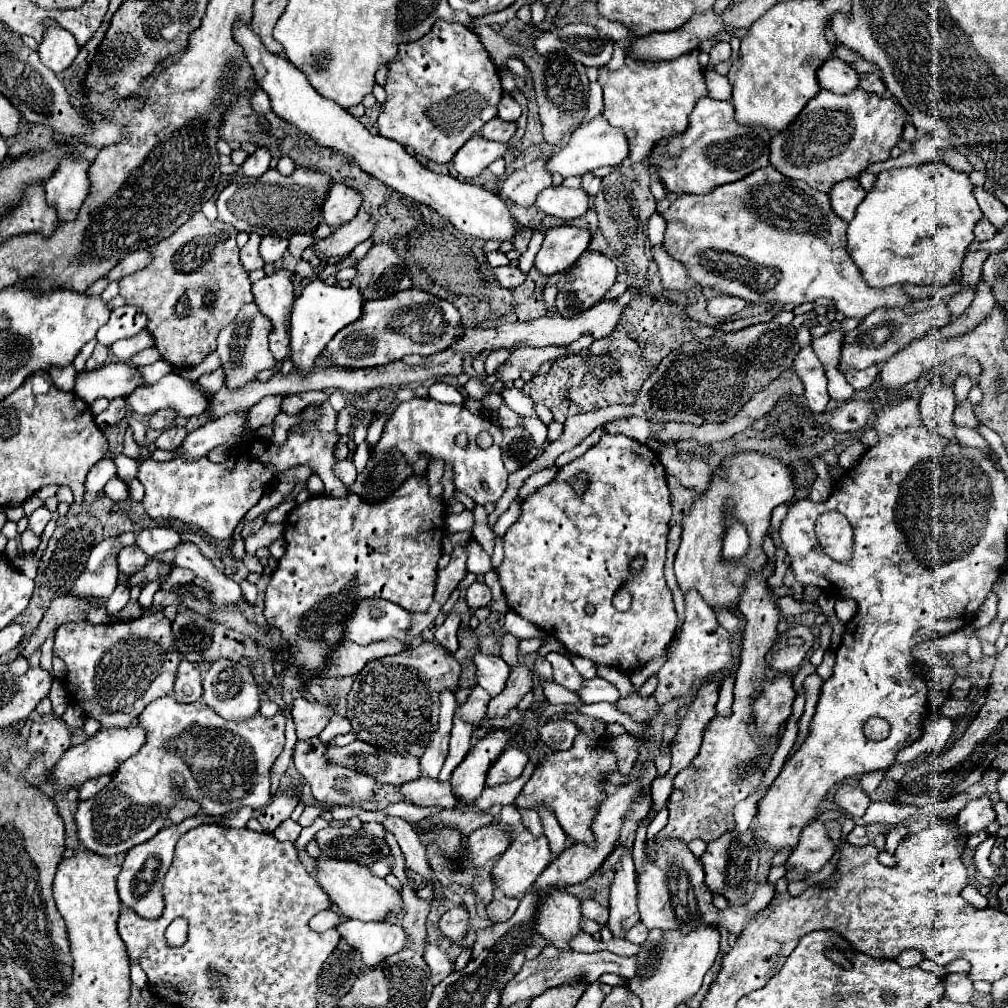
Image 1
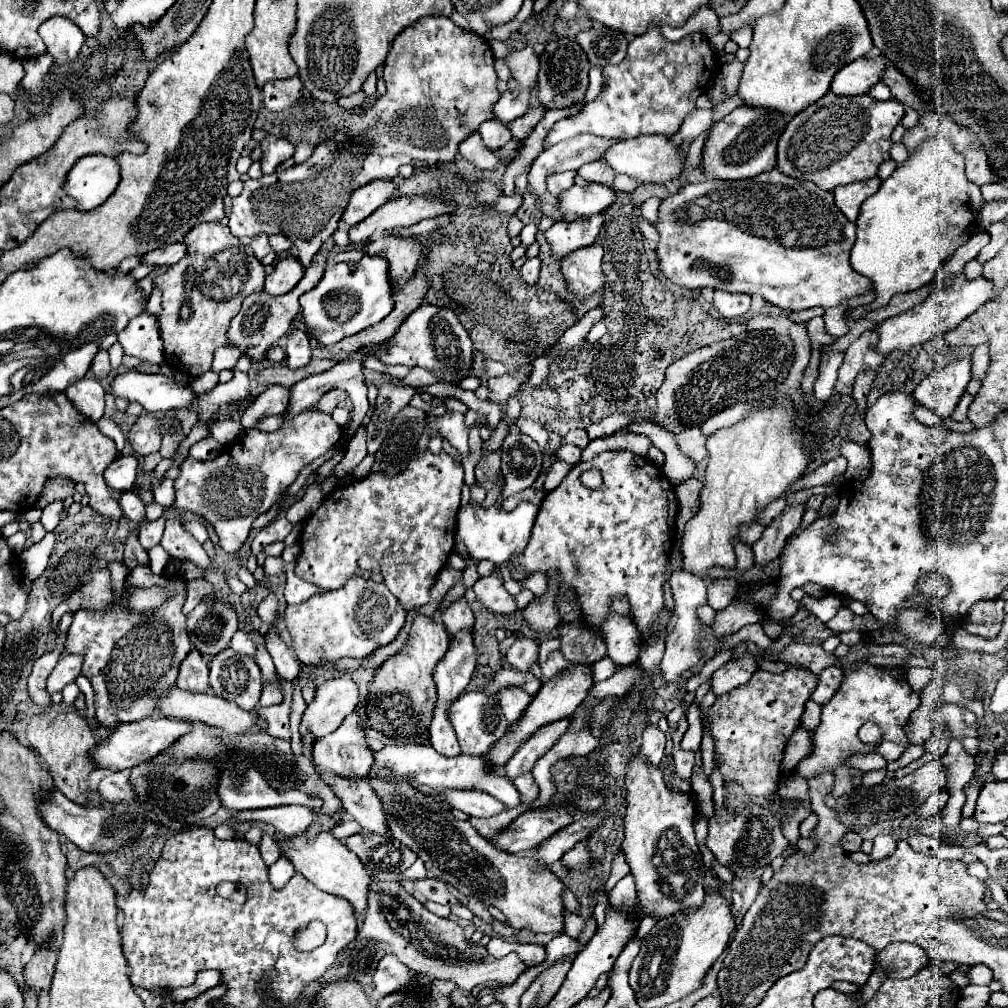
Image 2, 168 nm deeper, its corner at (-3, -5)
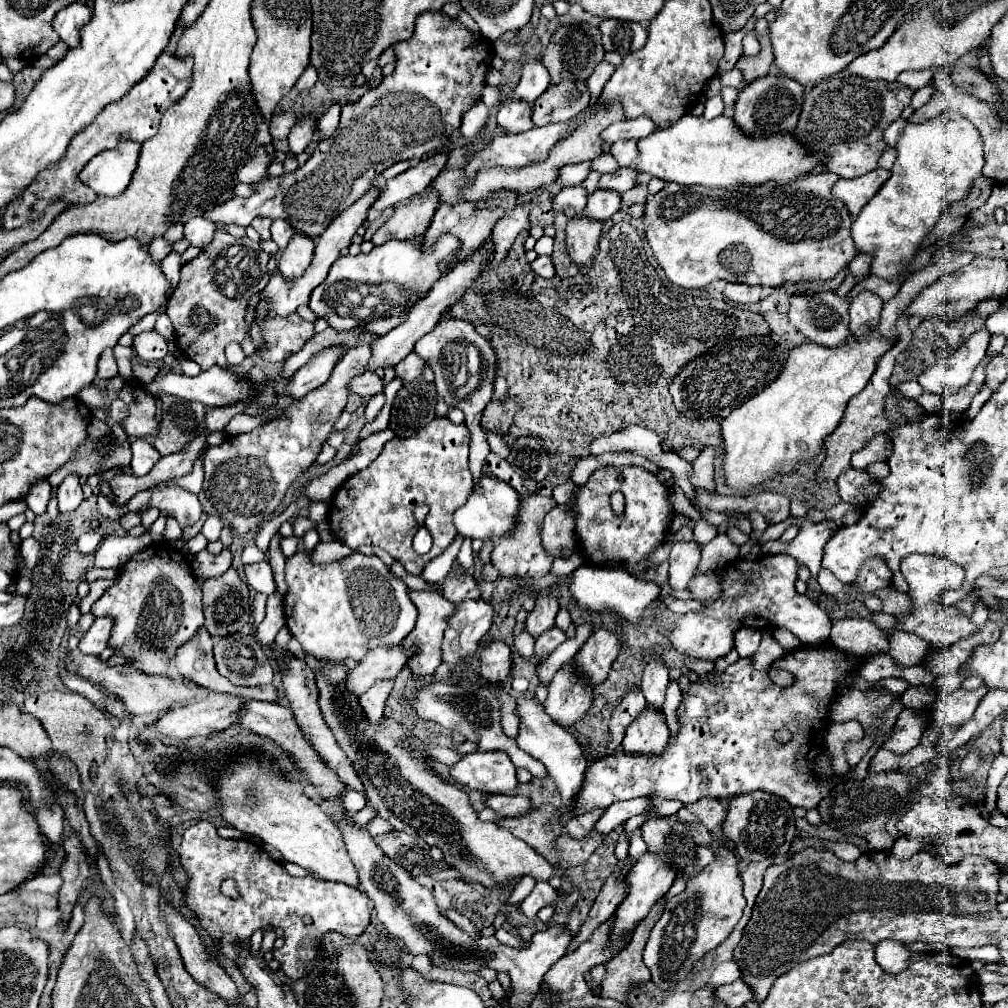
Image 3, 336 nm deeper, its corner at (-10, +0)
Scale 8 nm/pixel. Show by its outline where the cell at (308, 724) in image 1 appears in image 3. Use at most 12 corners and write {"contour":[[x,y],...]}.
{"contour":[[375,647],[349,671],[345,689],[361,697],[395,679],[409,651]]}

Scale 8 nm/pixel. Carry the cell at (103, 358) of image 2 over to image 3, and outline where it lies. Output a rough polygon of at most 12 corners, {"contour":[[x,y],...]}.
{"contour":[[111,347],[101,353],[97,377],[117,377]]}

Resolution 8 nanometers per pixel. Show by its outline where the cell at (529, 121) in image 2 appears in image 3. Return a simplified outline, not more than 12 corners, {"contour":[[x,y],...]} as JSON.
{"contour":[[585,83],[551,85],[533,125],[569,121],[589,105]]}

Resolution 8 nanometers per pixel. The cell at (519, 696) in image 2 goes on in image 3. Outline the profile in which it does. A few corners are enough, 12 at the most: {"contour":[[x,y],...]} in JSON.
{"contour":[[517,697],[517,745],[547,767],[563,805],[581,787],[577,739],[537,699]]}

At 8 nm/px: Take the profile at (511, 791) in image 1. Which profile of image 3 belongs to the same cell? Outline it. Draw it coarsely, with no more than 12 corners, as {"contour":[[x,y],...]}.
{"contour":[[487,795],[485,803],[501,817],[531,809],[525,795]]}

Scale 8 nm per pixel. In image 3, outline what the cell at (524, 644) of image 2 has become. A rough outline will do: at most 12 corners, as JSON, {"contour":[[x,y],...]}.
{"contour":[[539,595],[525,631],[537,639],[555,627],[557,599]]}

